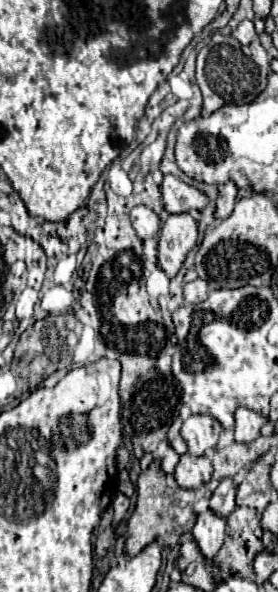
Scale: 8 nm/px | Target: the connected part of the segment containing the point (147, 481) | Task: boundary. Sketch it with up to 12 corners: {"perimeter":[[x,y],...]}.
{"perimeter":[[158,462],[140,474],[126,556],[192,530],[194,492]]}

